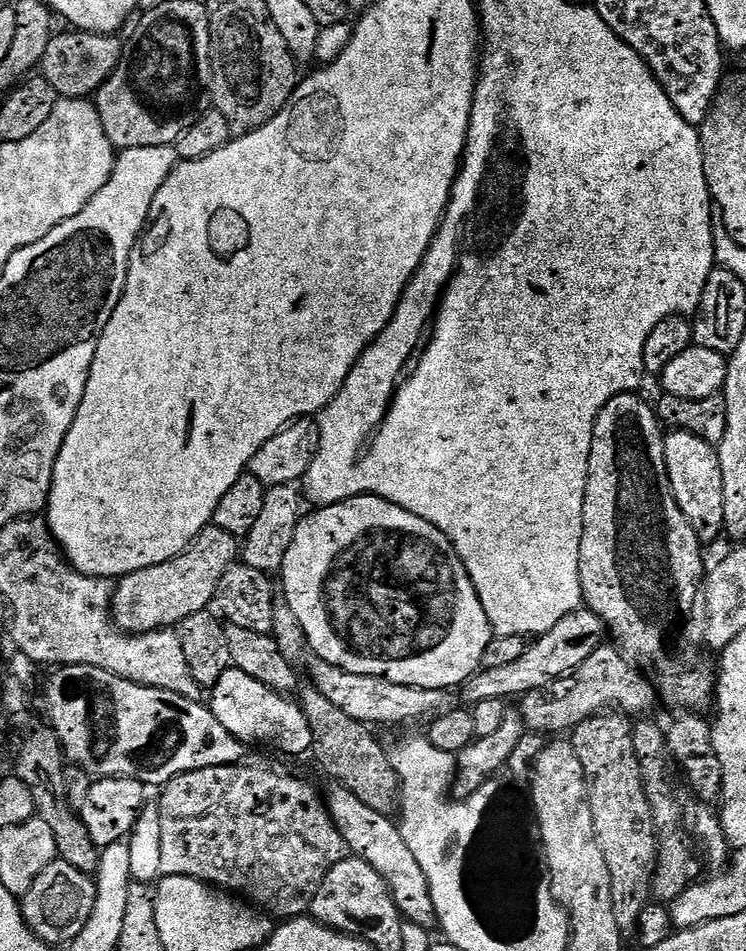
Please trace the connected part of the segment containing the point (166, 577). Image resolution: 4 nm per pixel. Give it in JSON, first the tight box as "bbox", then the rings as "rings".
{"bbox":[112,528,242,634],"rings":[[[203,528],[182,554],[146,570],[134,570],[119,577],[112,589],[112,623],[125,634],[175,629],[186,618],[205,611],[215,601],[222,574],[237,563],[242,544],[226,530]]]}

